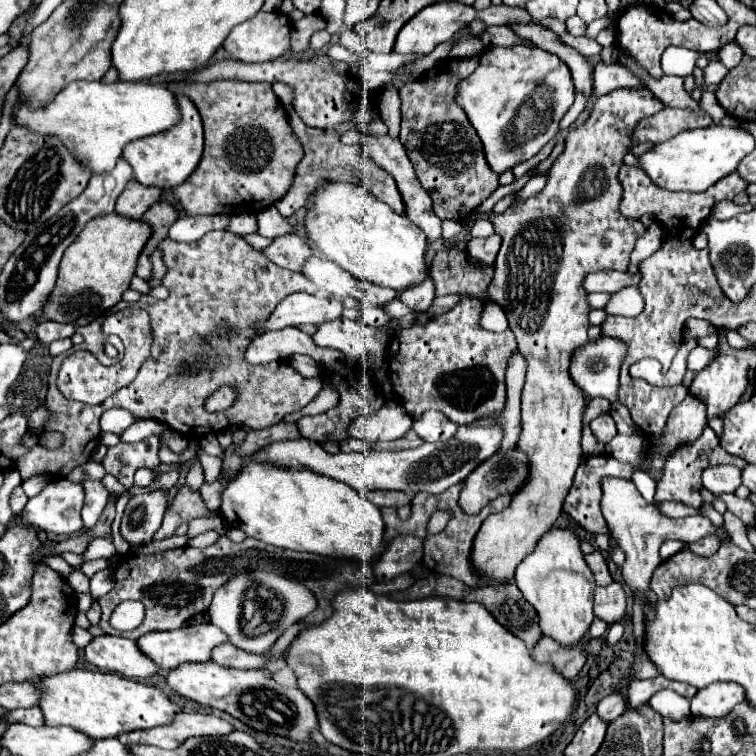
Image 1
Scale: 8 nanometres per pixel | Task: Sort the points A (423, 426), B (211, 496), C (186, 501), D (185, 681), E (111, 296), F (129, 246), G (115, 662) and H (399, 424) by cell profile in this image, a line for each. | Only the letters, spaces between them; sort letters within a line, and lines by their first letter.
A
B
C
D
E F
G
H

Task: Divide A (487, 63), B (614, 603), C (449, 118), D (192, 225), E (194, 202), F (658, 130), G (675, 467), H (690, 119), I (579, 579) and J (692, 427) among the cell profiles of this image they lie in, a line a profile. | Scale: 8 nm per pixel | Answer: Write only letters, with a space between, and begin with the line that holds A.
A
B
C
D
E
F H
G
I
J

